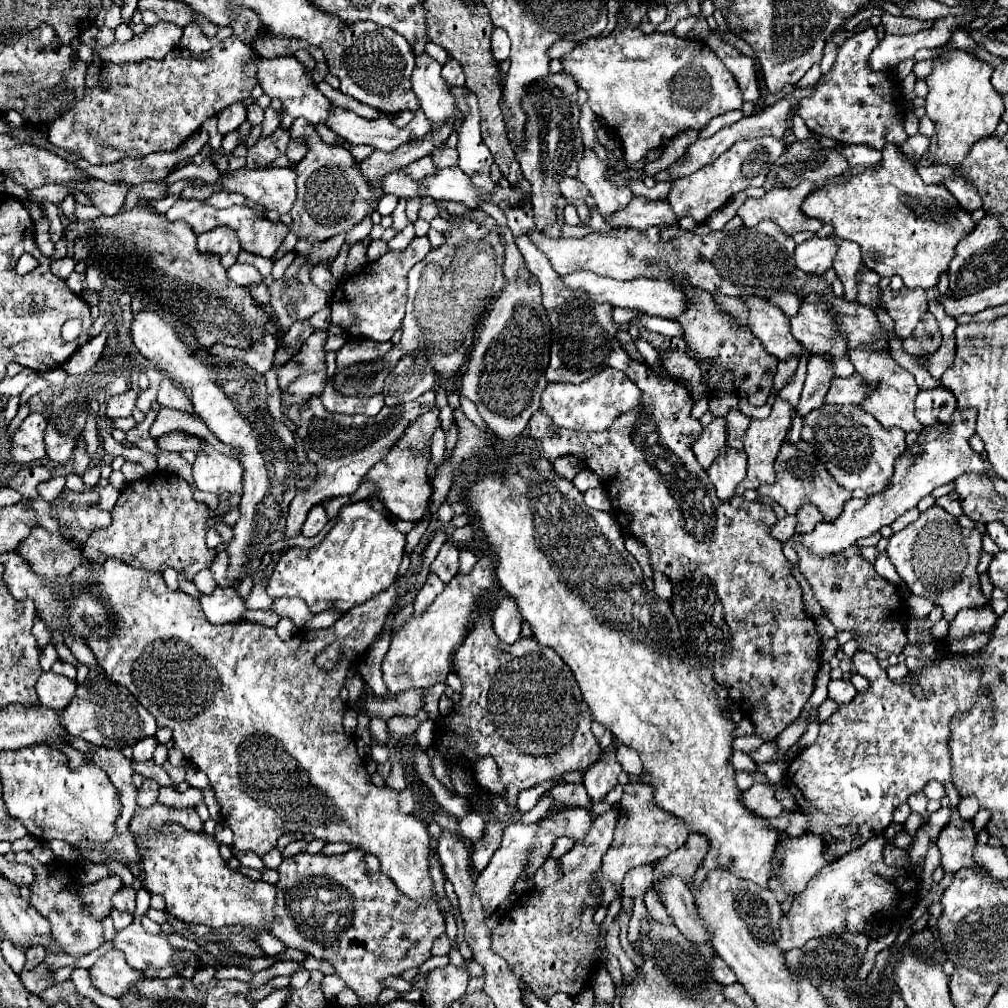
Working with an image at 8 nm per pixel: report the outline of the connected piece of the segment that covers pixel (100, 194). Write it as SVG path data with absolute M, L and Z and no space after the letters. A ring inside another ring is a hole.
M99 179L87 185L70 183L69 186L72 189L76 189L76 191L86 193L90 197L92 205L98 207L104 215L116 215L122 209L126 193L130 189L130 185L126 185L124 182L104 183L104 181Z

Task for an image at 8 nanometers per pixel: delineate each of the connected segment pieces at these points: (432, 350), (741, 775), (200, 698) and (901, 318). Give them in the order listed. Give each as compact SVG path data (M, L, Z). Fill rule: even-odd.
M454 217L454 219L458 219L462 225L450 223L452 231L450 231L450 235L446 235L446 243L438 249L432 249L422 259L422 263L416 263L416 267L408 273L408 303L406 303L406 317L402 321L400 343L392 345L392 349L378 359L344 367L344 369L336 371L334 375L326 375L326 369L324 371L304 371L304 375L298 375L298 381L294 381L290 389L282 391L282 405L298 405L298 403L306 403L306 399L310 399L310 397L320 397L326 381L334 383L338 373L344 375L346 379L366 379L368 383L372 383L378 373L382 373L384 369L396 367L398 359L402 359L404 355L426 355L426 359L430 359L430 369L438 375L440 385L448 393L454 393L458 389L458 377L470 355L470 345L474 345L478 321L482 319L482 315L486 313L490 301L498 295L498 291L502 291L502 287L506 287L506 279L502 275L504 247L500 243L500 237L486 231L478 223L472 223L470 219L464 219L464 217Z
M736 771L736 785L740 791L750 789L754 783L770 783L764 773L748 773L748 771Z
M34 527L18 545L16 553L30 563L34 573L46 577L50 583L72 577L72 587L98 585L102 589L102 603L114 615L114 627L118 631L110 639L86 639L86 643L112 681L128 687L142 707L154 715L158 727L170 727L174 731L174 745L208 775L220 803L222 821L234 831L232 851L236 857L248 851L264 857L276 847L282 833L302 831L304 835L312 833L316 839L330 843L346 841L376 855L382 873L414 901L426 903L434 895L434 881L428 871L430 835L418 817L398 811L398 791L376 787L368 781L364 759L356 751L356 741L342 729L346 705L338 695L344 687L346 671L354 661L362 659L366 649L382 633L394 601L414 589L418 571L422 569L422 555L404 585L394 583L364 605L342 615L332 627L298 631L290 641L282 641L272 627L250 621L212 625L206 621L198 599L180 589L168 589L162 573L134 569L114 557L108 557L104 563L94 563L84 557L82 547L66 539L62 531L50 533L42 527ZM330 643L342 647L342 659L334 671L322 671L314 663L314 655Z
M886 287L882 289L882 307L892 317L894 331L904 339L914 331L918 319L928 311L926 291L908 287L892 291L890 287Z

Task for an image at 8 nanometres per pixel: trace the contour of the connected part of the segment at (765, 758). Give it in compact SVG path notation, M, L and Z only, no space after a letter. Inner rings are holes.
M766 741L766 743L762 743L756 751L752 751L750 757L760 765L760 763L770 763L770 761L774 761L776 753L778 753L776 743L774 743L774 741Z

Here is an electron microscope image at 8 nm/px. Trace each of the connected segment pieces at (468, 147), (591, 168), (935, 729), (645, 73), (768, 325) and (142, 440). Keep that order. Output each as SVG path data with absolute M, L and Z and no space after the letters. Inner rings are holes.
M468 91L470 109L462 117L463 125L458 131L456 149L459 154L458 167L472 179L474 185L482 187L486 193L492 193L496 183L490 179L490 167L494 163L488 147L484 144L480 131L480 111L478 99L472 91Z
M584 149L584 155L578 161L578 179L588 187L590 195L598 205L598 211L604 217L612 215L618 209L624 209L634 197L628 187L614 187L610 183L606 163L598 159L592 149Z
M858 651L852 657L852 663L856 671L870 681L870 689L866 693L858 693L850 703L840 705L840 709L820 725L818 739L798 753L782 781L808 819L806 833L814 833L824 839L826 857L830 861L840 859L842 855L862 847L870 837L880 835L892 823L894 809L906 803L910 795L922 791L930 779L940 783L950 781L950 719L958 711L968 711L976 703L980 687L980 671L974 667L974 655L936 659L930 669L922 669L922 675L912 673L906 677L904 685L890 681L886 671L878 665L878 659L870 653ZM912 683L918 683L924 689L922 699L912 695Z
M620 15L618 27L608 37L580 43L574 51L562 57L562 65L564 71L576 79L578 87L588 91L588 105L592 111L604 121L608 131L620 139L628 165L642 161L650 149L666 147L674 135L686 129L700 131L712 117L742 107L742 91L734 75L702 41L682 39L674 33L644 35L638 25L632 23L628 23L626 29L620 29L624 21L626 17Z
M758 295L740 297L750 315L750 331L762 341L764 349L776 355L780 361L786 361L790 355L800 357L802 345L790 333L790 319L782 313L780 307L772 305L768 299Z
M151 409L146 414L142 423L138 423L134 429L130 429L130 431L126 433L126 441L128 441L128 443L134 443L136 447L140 447L140 449L150 451L150 453L156 455L156 453L158 453L158 449L156 449L156 439L150 437L148 429L150 429L150 425L154 423L157 412Z

